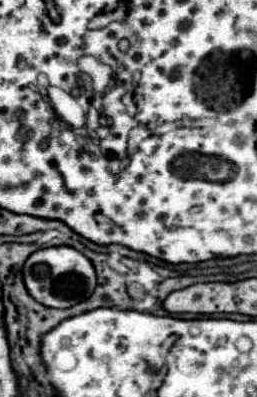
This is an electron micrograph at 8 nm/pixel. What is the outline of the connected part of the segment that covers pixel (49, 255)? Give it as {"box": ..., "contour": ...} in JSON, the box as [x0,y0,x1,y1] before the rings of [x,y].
{"box":[24,247,96,309],"contour":[[[48,247],[32,253],[24,263],[24,283],[28,293],[38,299],[38,303],[54,309],[66,309],[80,301],[86,301],[96,287],[94,265],[72,247]]]}

